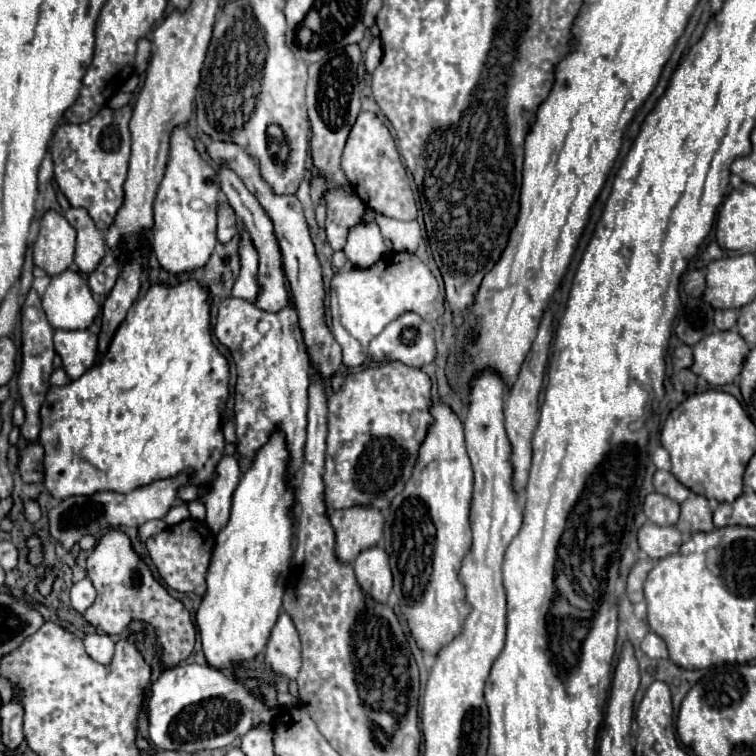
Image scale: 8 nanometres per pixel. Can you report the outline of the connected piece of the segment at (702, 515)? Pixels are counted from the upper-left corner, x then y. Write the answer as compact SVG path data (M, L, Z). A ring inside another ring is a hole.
M690 495L684 503L682 503L682 511L680 511L680 519L676 523L678 531L692 535L698 531L712 531L712 511L708 507L708 499L702 495Z

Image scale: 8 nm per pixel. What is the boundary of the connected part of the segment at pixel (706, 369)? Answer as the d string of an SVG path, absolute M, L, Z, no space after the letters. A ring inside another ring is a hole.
M736 329L716 331L694 347L694 363L690 369L710 385L722 387L734 383L740 375L748 351L750 347Z

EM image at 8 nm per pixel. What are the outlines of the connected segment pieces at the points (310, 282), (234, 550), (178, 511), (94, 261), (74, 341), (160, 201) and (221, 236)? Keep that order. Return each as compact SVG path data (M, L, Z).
M210 141L206 145L206 151L214 163L218 163L218 165L226 163L230 169L234 169L238 173L238 177L244 181L244 185L248 187L248 191L260 201L264 211L270 215L270 219L274 223L274 235L276 235L282 255L284 255L284 271L286 271L286 279L290 285L294 307L298 311L298 325L302 329L310 365L314 371L318 371L318 375L322 375L322 381L328 381L342 365L342 349L334 341L334 337L326 325L326 319L324 319L326 317L326 307L324 307L326 291L324 291L324 281L322 281L322 267L316 257L314 243L310 239L308 223L304 219L304 211L302 211L298 197L296 195L276 195L272 191L272 187L260 177L258 159L254 159L250 153L246 153L244 147L238 147L238 143Z
M276 431L270 441L258 451L250 469L242 475L234 497L232 497L232 515L228 525L216 535L216 545L212 551L212 561L206 573L206 593L202 595L202 603L196 611L196 627L202 639L202 651L210 667L228 669L234 663L252 661L262 653L270 637L270 631L278 619L282 607L282 595L287 588L286 581L278 581L278 577L290 571L292 565L292 541L294 541L294 493L286 483L286 465L288 451L284 445L284 435Z
M180 503L180 505L176 505L176 507L170 509L170 513L164 517L164 521L166 521L168 525L178 525L178 523L186 521L188 517L190 517L190 513L188 513L188 503Z
M72 207L64 213L64 217L78 233L74 263L78 265L78 269L82 273L92 273L108 251L108 247L102 239L102 233L96 229L96 225L94 225L94 221L86 209L74 209Z
M62 331L54 333L56 353L62 357L62 367L70 379L84 375L98 355L98 339L90 331Z
M184 125L172 129L170 157L166 163L164 179L158 187L154 201L154 227L152 251L160 265L170 273L184 273L200 269L208 263L216 245L216 203L218 179L212 165L198 153L194 139Z
M224 201L218 209L218 241L228 243L236 235L236 215L234 209Z

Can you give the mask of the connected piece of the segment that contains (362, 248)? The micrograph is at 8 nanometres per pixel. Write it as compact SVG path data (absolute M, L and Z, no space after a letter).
M366 211L364 223L354 227L348 235L348 243L344 247L346 259L354 267L372 267L382 255L390 255L390 249L384 243L384 237L380 233L380 227L374 221L374 211Z

